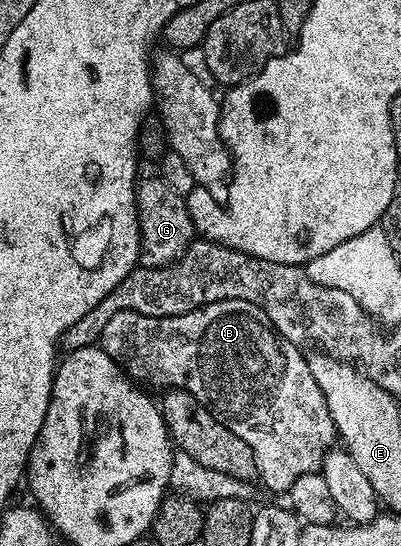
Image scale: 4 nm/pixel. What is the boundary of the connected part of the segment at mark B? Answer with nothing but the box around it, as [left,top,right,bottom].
[98,299,337,493]

